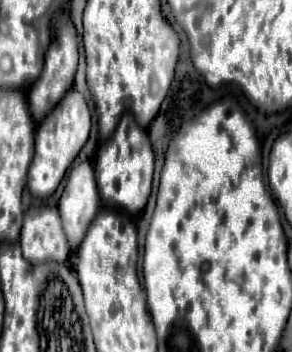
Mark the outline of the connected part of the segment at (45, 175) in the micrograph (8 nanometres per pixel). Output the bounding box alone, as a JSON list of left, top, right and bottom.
[28,90,90,198]

